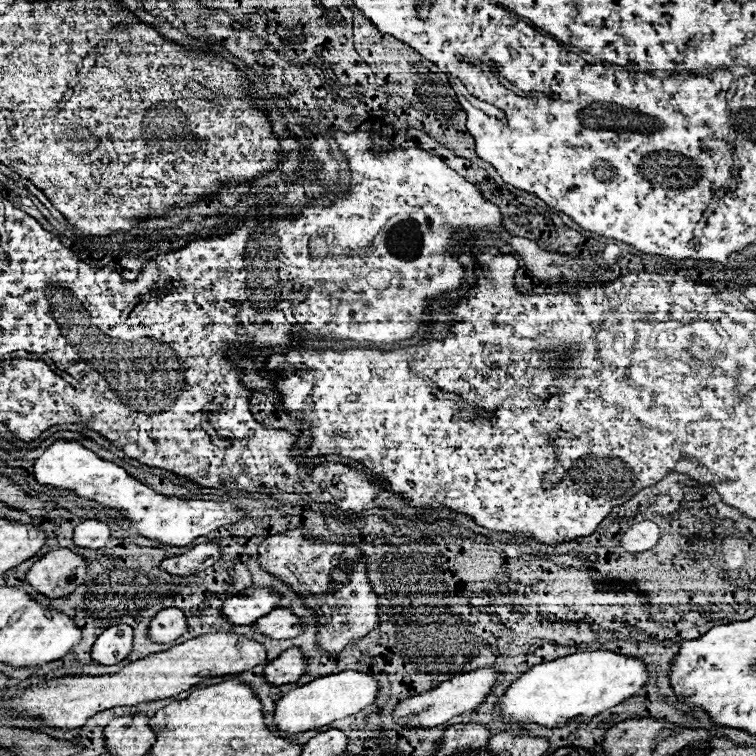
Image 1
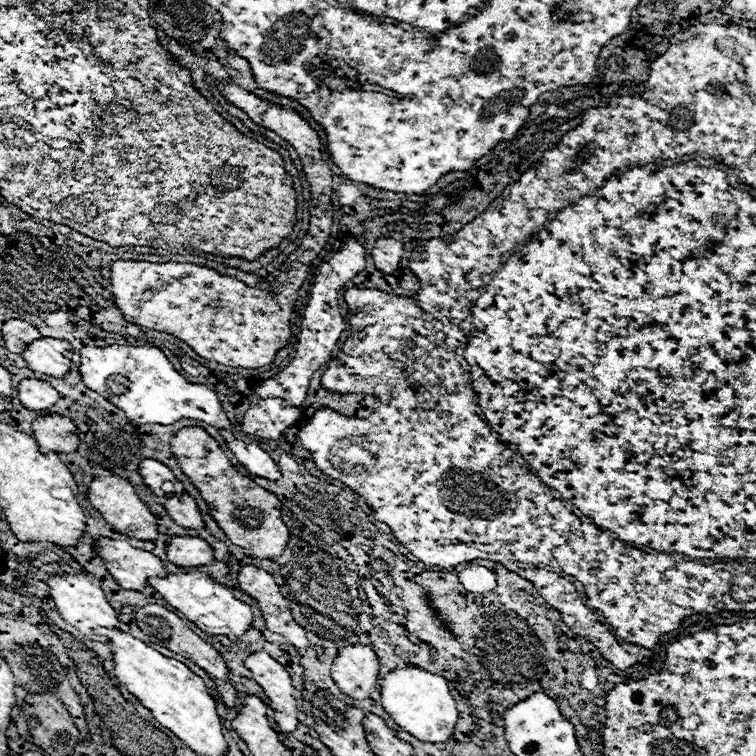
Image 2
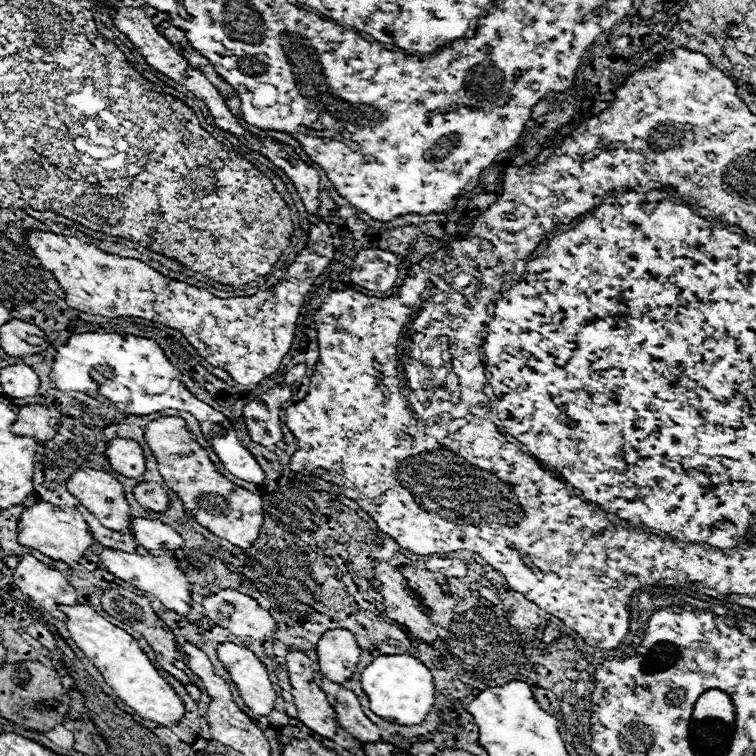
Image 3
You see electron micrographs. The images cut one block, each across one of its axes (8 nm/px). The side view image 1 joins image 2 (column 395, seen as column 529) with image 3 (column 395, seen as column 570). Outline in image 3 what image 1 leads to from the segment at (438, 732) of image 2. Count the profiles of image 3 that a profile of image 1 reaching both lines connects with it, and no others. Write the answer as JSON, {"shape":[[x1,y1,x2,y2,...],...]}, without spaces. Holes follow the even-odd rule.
{"shape":[[382,654,374,658,360,672,360,684,370,700,370,710,388,722,402,726,420,724,434,706,436,690,432,674,420,660,408,654]]}

